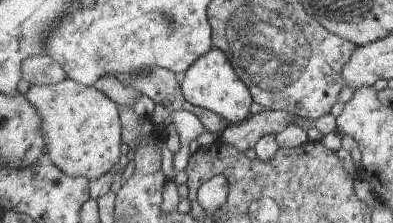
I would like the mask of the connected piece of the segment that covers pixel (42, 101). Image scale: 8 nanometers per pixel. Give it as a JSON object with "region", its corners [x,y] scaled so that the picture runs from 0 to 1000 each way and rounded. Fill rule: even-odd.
{"region":[[[168,350],[160,368],[150,377],[87,377],[79,381],[71,413],[66,417],[66,435],[89,471],[89,484],[99,498],[99,520],[104,525],[104,578],[109,610],[115,614],[117,650],[120,650],[120,722],[132,726],[137,740],[150,744],[168,780],[176,780],[183,794],[216,794],[229,807],[244,807],[252,794],[260,794],[267,776],[275,776],[295,731],[300,731],[300,713],[305,713],[305,686],[316,686],[318,677],[305,677],[305,650],[310,650],[310,614],[313,578],[305,578],[305,529],[300,525],[300,471],[295,471],[285,448],[280,448],[265,417],[260,417],[252,399],[244,399],[239,386],[216,386],[214,377],[201,377],[178,350]]]}

